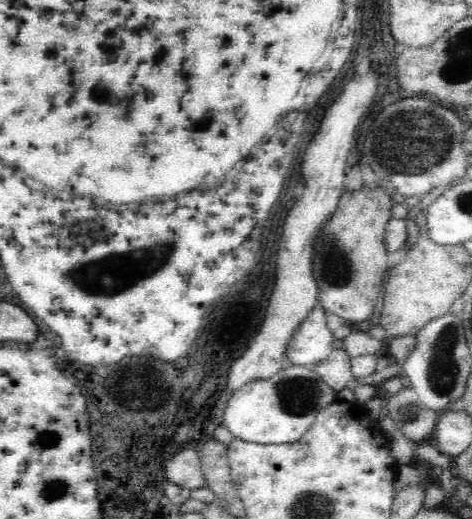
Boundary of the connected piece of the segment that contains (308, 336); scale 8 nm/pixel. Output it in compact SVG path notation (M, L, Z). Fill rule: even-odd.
M318 303L289 339L285 356L288 356L293 364L313 366L331 355L335 338L327 327L325 313Z

